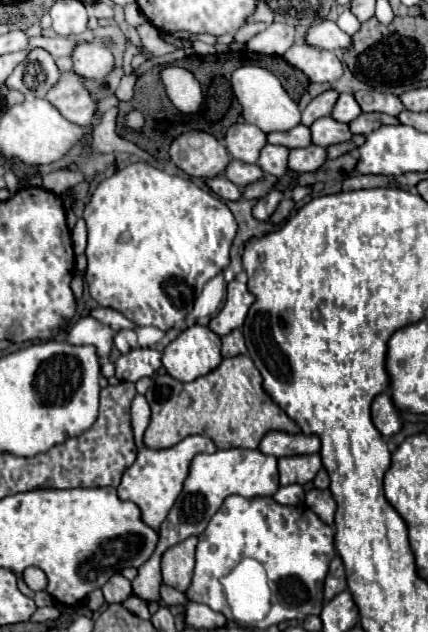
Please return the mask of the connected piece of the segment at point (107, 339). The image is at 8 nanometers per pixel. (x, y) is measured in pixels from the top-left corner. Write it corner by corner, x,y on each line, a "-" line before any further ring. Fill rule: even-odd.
85,316
85,318
79,318
71,326
71,330
67,334
67,342
69,344
91,344
97,348
99,358
105,360
111,354
113,336
115,336
115,332
109,326
103,326
95,318

